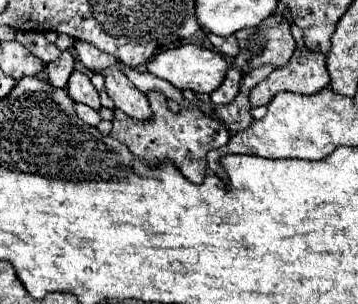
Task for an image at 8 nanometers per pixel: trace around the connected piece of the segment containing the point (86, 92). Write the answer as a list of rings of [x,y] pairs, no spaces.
[[[75,70],[69,76],[67,94],[69,94],[69,98],[73,98],[73,102],[83,102],[83,104],[87,104],[93,110],[101,110],[101,102],[99,102],[97,90],[93,88],[89,76],[83,74],[83,72],[79,72],[79,70]]]

